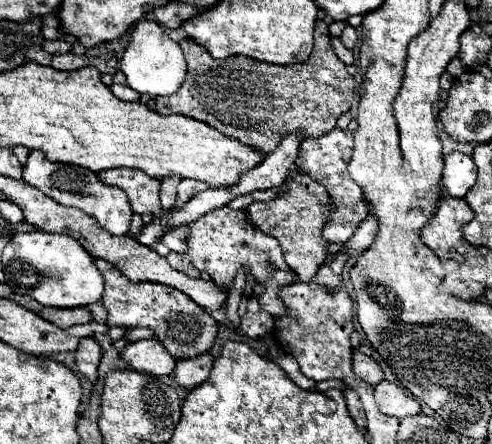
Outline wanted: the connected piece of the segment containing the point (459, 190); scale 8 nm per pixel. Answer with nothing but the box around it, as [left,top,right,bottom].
[442,151,476,197]

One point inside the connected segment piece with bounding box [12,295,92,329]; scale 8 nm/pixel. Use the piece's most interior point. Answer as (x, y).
(63, 318)

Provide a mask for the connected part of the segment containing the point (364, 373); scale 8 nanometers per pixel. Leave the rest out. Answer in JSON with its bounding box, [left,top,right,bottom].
[352,351,384,385]

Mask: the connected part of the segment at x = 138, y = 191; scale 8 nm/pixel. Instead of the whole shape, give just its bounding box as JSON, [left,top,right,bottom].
[98,169,163,217]

